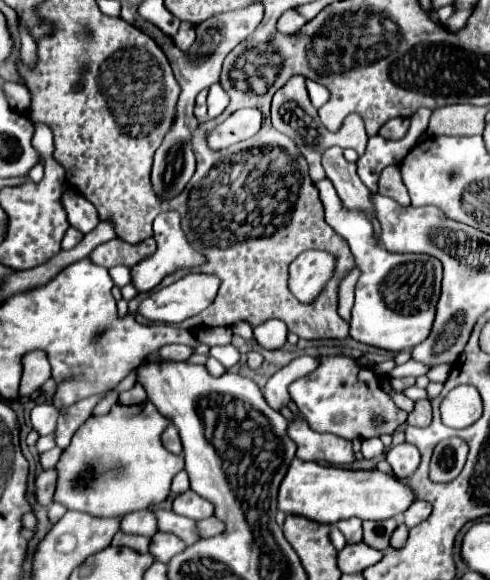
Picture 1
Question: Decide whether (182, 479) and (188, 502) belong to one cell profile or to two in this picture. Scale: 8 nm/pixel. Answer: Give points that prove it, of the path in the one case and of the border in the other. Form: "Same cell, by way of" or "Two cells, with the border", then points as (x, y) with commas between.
Two cells, with the border (174, 497), (182, 495), (182, 493), (186, 493), (186, 491), (190, 490)

